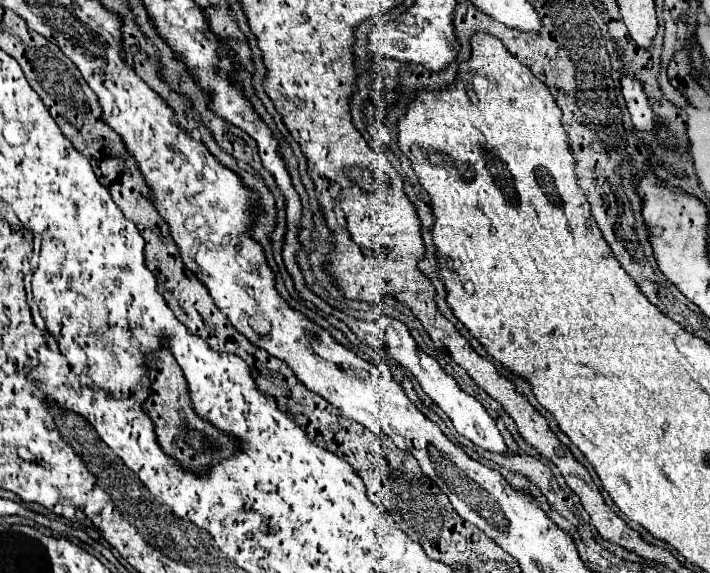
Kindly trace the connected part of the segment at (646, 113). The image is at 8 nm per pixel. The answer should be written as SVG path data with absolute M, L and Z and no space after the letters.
M623 78L621 80L621 92L627 104L627 110L631 114L633 124L639 130L655 130L655 112L651 110L651 104L643 92L643 86L637 80L631 78Z

